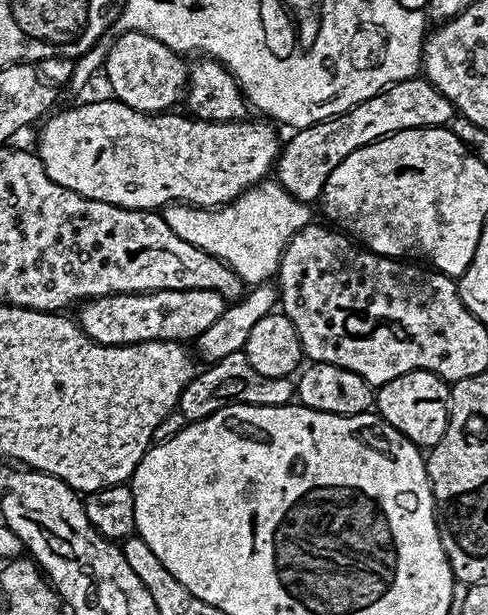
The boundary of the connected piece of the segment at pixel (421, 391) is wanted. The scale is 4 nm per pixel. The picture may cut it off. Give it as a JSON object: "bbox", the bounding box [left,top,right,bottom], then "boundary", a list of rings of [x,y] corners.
{"bbox":[374,370,449,450],"boundary":[[[414,370],[410,374],[402,374],[390,382],[379,385],[374,392],[375,411],[383,420],[390,422],[390,426],[394,426],[394,430],[398,430],[407,440],[414,442],[416,447],[421,450],[431,450],[442,438],[442,434],[446,434],[449,403],[449,385],[440,376],[435,376],[434,373],[426,370]]]}

